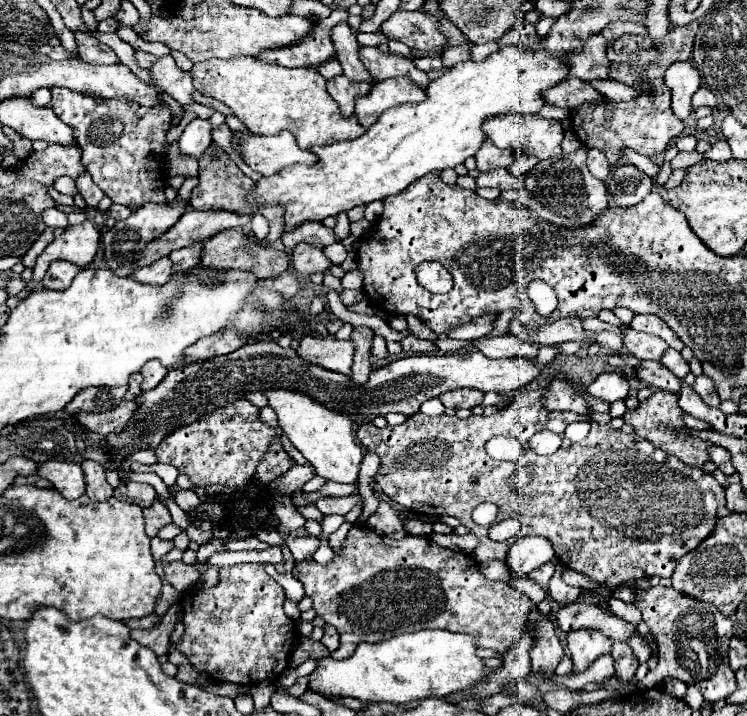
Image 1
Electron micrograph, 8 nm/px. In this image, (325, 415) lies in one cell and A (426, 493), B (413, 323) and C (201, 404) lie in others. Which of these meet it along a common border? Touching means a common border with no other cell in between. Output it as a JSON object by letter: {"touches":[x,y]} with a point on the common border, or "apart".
{"A":{"touches":[358,442]},"B":"apart","C":{"touches":[313,399]}}

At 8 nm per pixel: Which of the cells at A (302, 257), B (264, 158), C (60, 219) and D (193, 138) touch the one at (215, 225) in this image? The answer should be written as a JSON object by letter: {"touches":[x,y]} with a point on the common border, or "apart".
{"A":"apart","B":"apart","C":"apart","D":"apart"}

